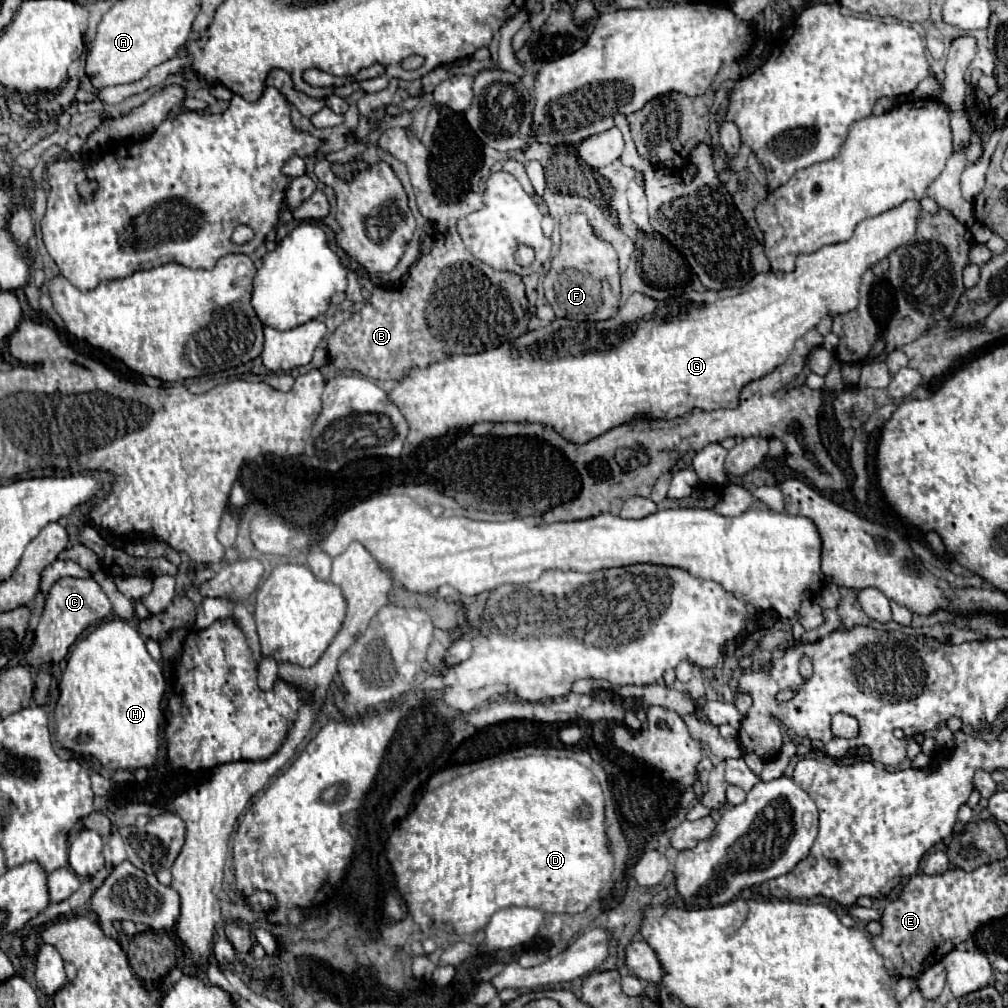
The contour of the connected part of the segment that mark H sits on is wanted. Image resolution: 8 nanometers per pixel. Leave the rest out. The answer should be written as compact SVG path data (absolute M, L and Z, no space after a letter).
M123 619L105 621L71 651L59 681L55 737L65 749L93 755L109 771L151 767L159 747L163 691L163 671L151 659L139 631Z

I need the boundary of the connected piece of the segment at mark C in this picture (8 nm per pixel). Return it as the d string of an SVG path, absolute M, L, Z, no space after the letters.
M75 577L59 579L47 595L45 611L43 611L43 617L41 617L39 627L35 631L35 645L27 653L29 665L49 663L49 661L58 663L64 660L77 637L89 625L109 617L111 611L113 611L113 605L95 579L75 579Z

